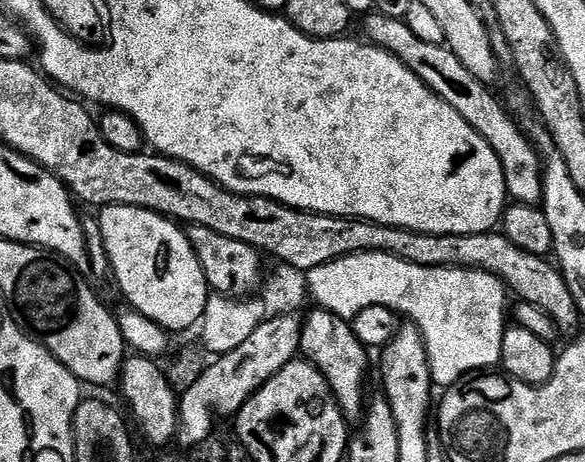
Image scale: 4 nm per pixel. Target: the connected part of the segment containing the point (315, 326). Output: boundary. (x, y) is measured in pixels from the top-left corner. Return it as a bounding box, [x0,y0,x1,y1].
[300,310,370,421]

